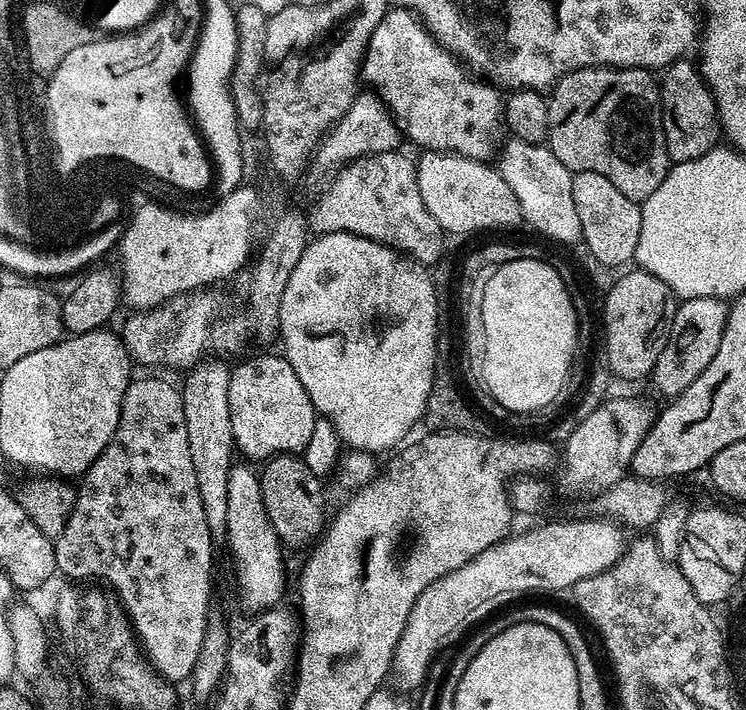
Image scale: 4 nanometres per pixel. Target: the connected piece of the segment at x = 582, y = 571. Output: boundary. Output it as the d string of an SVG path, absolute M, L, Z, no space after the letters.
M603 518L587 519L540 524L521 536L509 535L494 546L482 550L482 554L466 562L466 566L458 566L458 570L430 582L430 586L418 594L392 656L391 671L400 679L401 686L418 687L436 651L452 635L463 637L469 630L487 621L493 615L492 608L499 606L503 596L511 592L572 590L578 582L594 574L602 574L607 568L616 565L626 547L625 529Z

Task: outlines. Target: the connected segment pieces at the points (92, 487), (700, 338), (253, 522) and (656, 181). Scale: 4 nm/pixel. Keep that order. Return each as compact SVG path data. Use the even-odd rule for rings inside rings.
M148 376L145 380L139 378L133 379L128 385L126 394L122 398L122 410L118 418L118 430L114 430L114 438L110 438L110 442L106 446L106 450L102 450L102 454L98 454L98 458L91 464L84 473L78 484L76 501L74 502L74 510L70 514L70 522L66 522L66 530L62 530L62 534L55 537L54 543L56 546L56 571L62 577L67 578L72 582L99 582L101 585L107 586L114 593L120 605L124 608L124 612L128 615L129 622L132 623L132 629L136 631L136 639L140 641L140 647L144 649L144 656L148 660L148 664L152 667L163 680L169 682L177 682L176 680L187 681L191 677L194 666L198 662L198 650L202 650L202 638L206 638L206 630L208 629L208 621L210 613L208 607L212 604L212 547L214 541L210 534L210 526L206 526L206 510L202 508L202 494L198 494L198 477L194 474L194 462L190 459L190 438L186 438L186 410L182 406L182 398L180 397L181 389L176 388L168 380L155 380L154 377Z
M694 298L683 301L676 309L676 317L670 330L670 338L658 354L658 362L652 368L650 381L667 398L675 398L680 395L706 366L710 366L710 358L718 354L718 346L722 343L722 330L726 326L728 309L727 299L718 298Z
M236 462L230 470L230 478L226 482L226 526L226 545L228 544L233 558L236 559L236 580L240 583L241 602L252 614L277 607L284 594L285 549L278 534L274 534L274 526L270 526L266 502L262 502L260 473L251 463Z
M583 68L566 74L548 96L550 126L546 144L554 157L575 174L593 172L614 182L626 198L642 202L662 186L670 161L660 109L660 85L647 68Z

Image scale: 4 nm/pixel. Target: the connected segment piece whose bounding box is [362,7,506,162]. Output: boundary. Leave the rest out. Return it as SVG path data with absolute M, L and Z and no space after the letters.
M393 7L382 22L378 22L368 49L364 51L362 80L388 105L388 111L400 125L403 135L407 139L409 136L420 150L457 152L459 156L485 162L491 161L501 151L500 135L506 132L503 117L505 97L501 89L473 75L448 49L437 44L431 32L424 27L423 20L408 9Z

